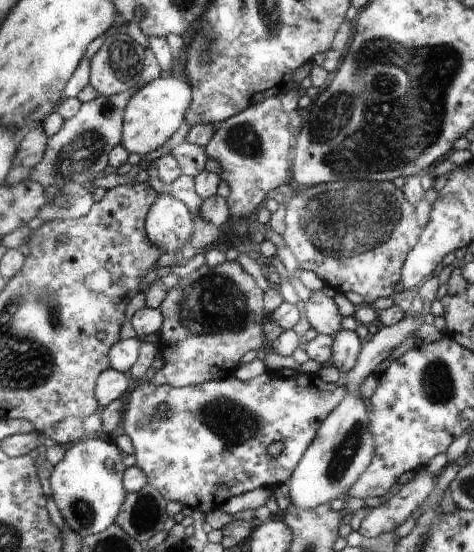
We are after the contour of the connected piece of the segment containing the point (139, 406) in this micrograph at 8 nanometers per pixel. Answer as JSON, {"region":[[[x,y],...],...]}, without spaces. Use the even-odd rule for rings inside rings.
{"region":[[[269,370],[253,380],[242,381],[233,376],[188,387],[159,386],[145,379],[126,396],[123,430],[131,438],[136,465],[147,476],[148,484],[157,488],[166,501],[181,502],[201,518],[221,507],[231,496],[288,482],[323,420],[345,398],[345,388],[335,383],[319,388],[319,379],[317,374],[300,372],[293,378],[281,377]],[[277,441],[283,442],[284,448],[274,458],[267,453],[267,446]]]}

